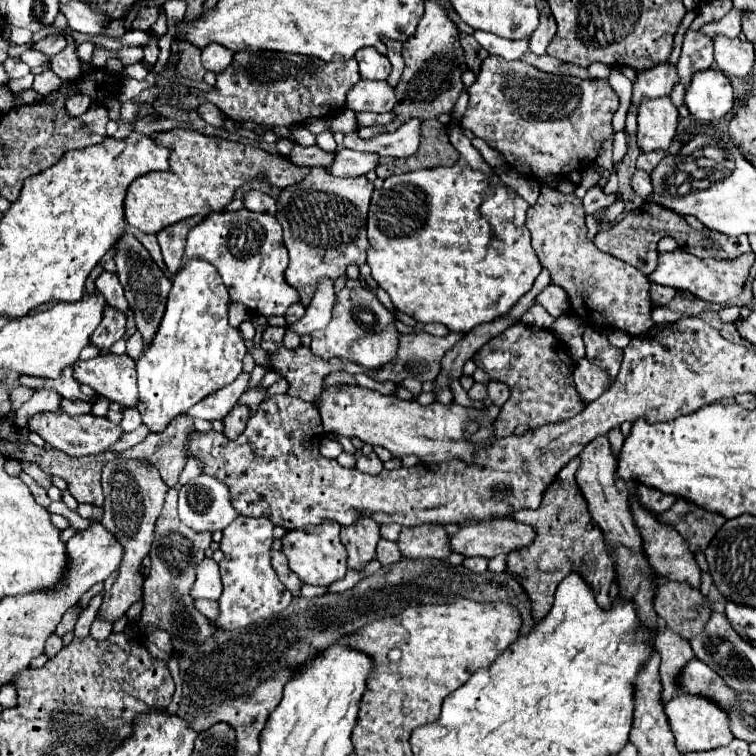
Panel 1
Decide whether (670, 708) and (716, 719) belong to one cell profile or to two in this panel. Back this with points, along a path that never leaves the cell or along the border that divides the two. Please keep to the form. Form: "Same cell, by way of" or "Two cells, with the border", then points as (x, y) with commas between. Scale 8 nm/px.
Same cell, by way of (713, 710)

